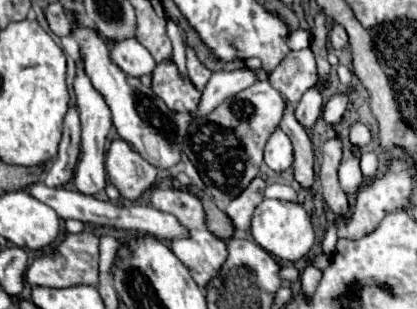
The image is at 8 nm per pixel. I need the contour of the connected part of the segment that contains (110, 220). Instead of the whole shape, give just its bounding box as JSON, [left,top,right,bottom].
[26,182,186,240]

